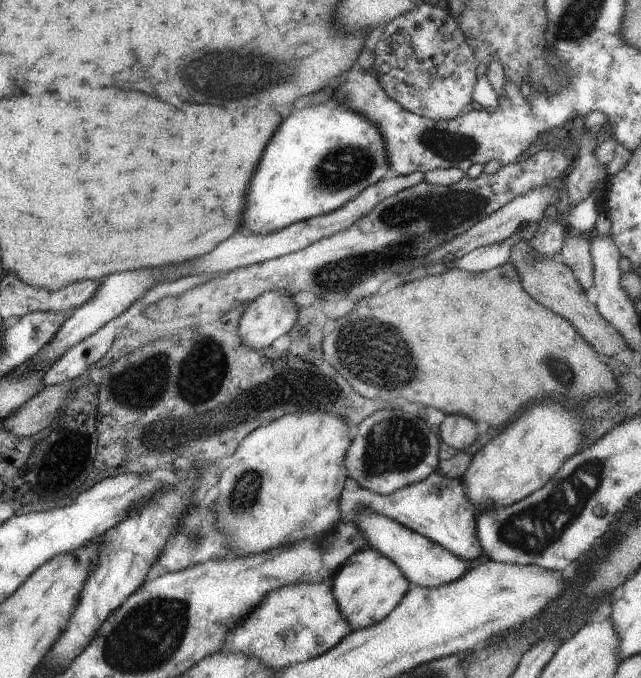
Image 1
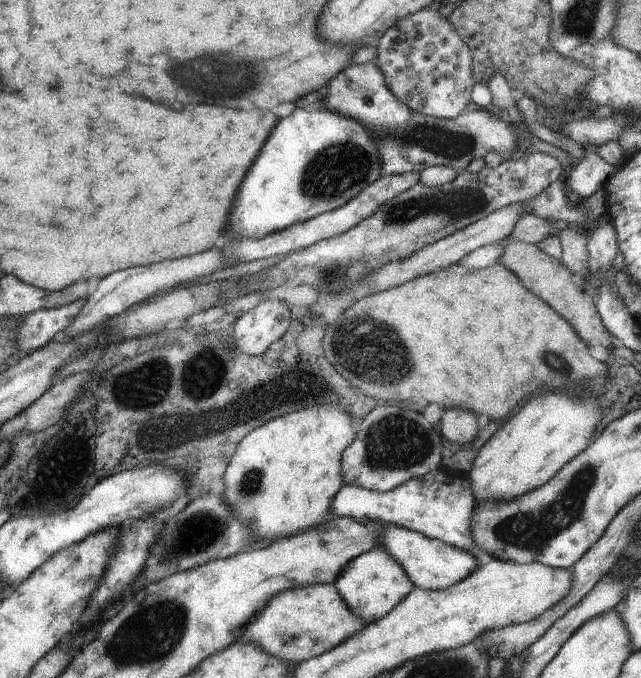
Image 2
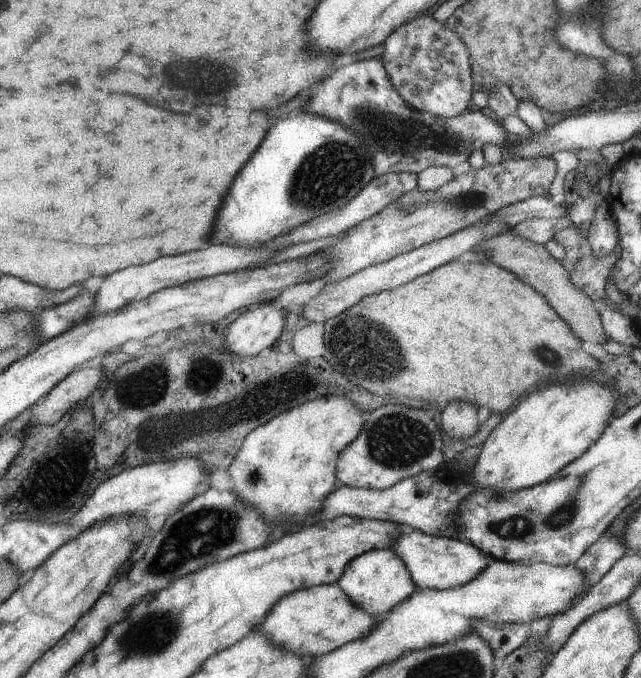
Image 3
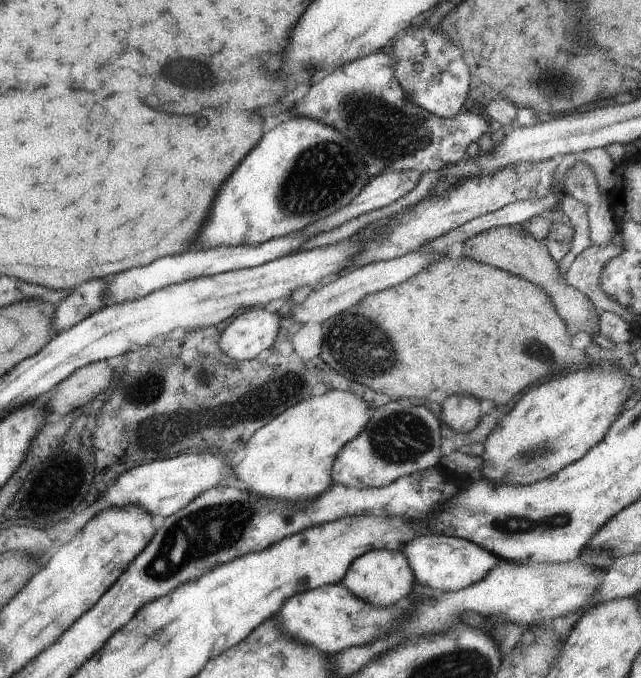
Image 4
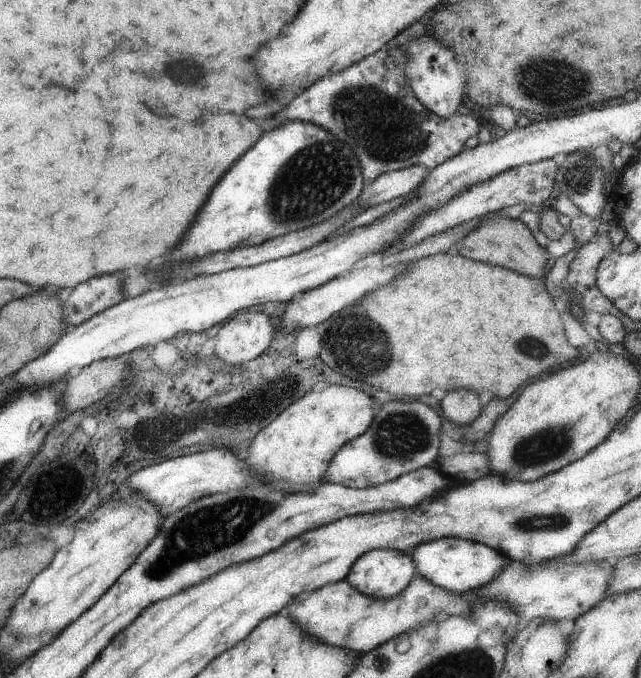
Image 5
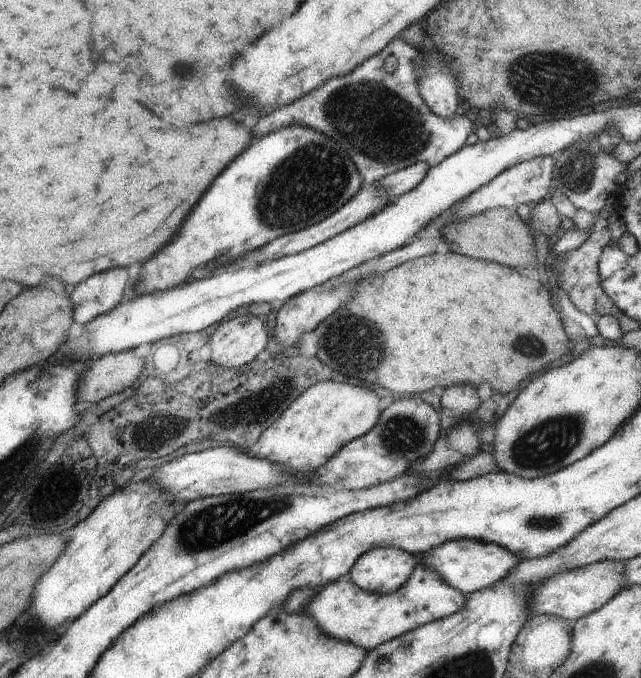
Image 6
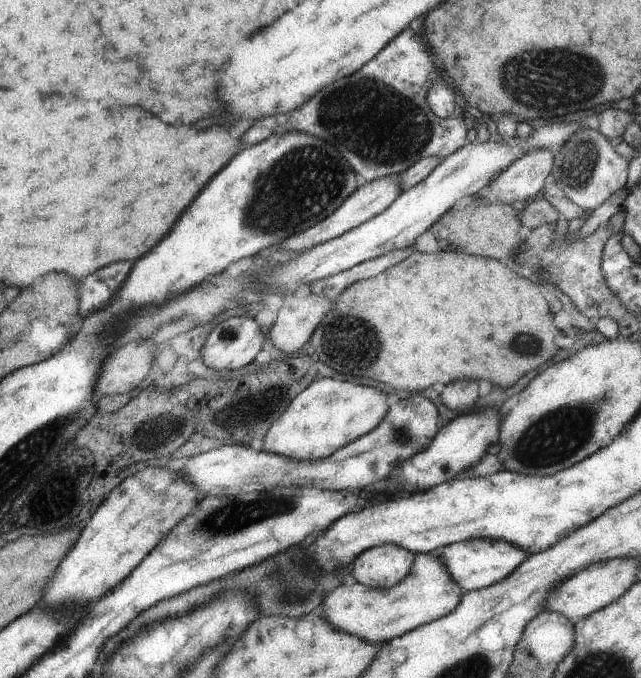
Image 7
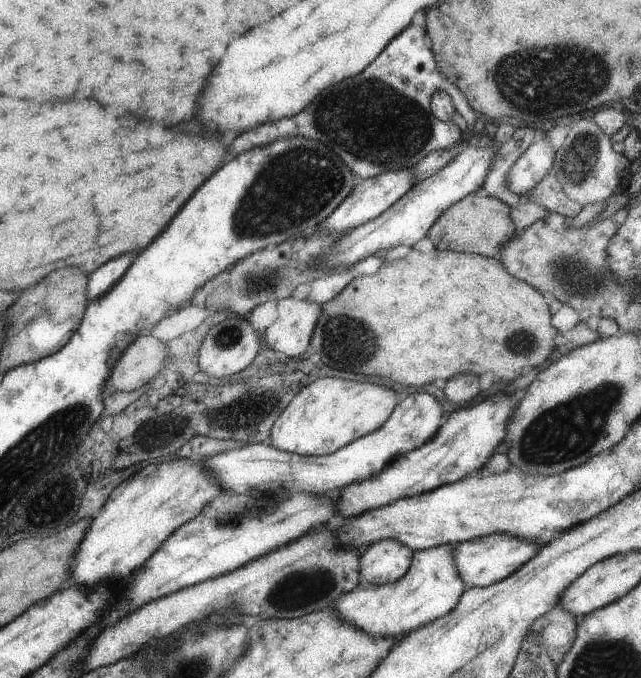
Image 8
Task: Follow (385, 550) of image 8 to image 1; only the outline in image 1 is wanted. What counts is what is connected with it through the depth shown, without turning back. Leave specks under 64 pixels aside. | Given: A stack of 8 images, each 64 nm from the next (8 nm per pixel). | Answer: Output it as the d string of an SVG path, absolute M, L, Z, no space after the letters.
M373 548L356 551L340 566L328 583L337 608L351 630L367 628L381 622L399 604L411 586L399 572L399 568L379 552L373 552Z

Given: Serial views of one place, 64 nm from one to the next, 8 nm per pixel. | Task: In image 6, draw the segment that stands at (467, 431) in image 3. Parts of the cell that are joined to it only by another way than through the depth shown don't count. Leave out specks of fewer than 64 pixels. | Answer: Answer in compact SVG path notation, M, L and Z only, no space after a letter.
M455 384L443 390L440 404L449 410L454 418L467 418L479 406L479 397L473 386L469 384Z

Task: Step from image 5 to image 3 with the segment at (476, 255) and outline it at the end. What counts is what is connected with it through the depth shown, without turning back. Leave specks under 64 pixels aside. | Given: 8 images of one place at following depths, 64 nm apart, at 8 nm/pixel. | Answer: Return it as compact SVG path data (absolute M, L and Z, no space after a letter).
M505 229L496 235L490 236L489 238L480 240L477 244L474 244L470 250L473 253L479 253L484 251L488 257L487 262L493 263L507 272L513 273L521 282L524 282L527 286L534 288L541 296L545 297L545 300L550 304L550 307L569 325L572 333L581 341L591 342L591 344L603 344L605 341L606 334L604 333L600 314L598 313L597 305L593 302L583 291L580 291L568 277L568 270L560 263L555 260L542 244L537 244L523 237L513 233L512 229Z

